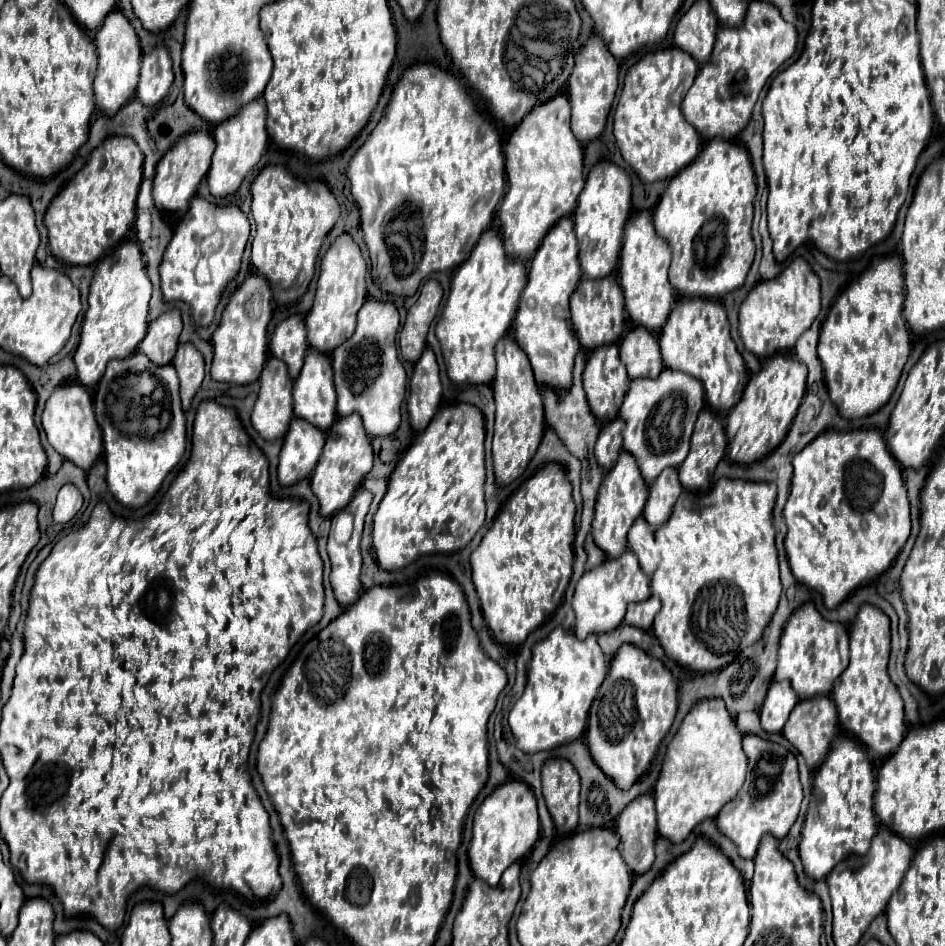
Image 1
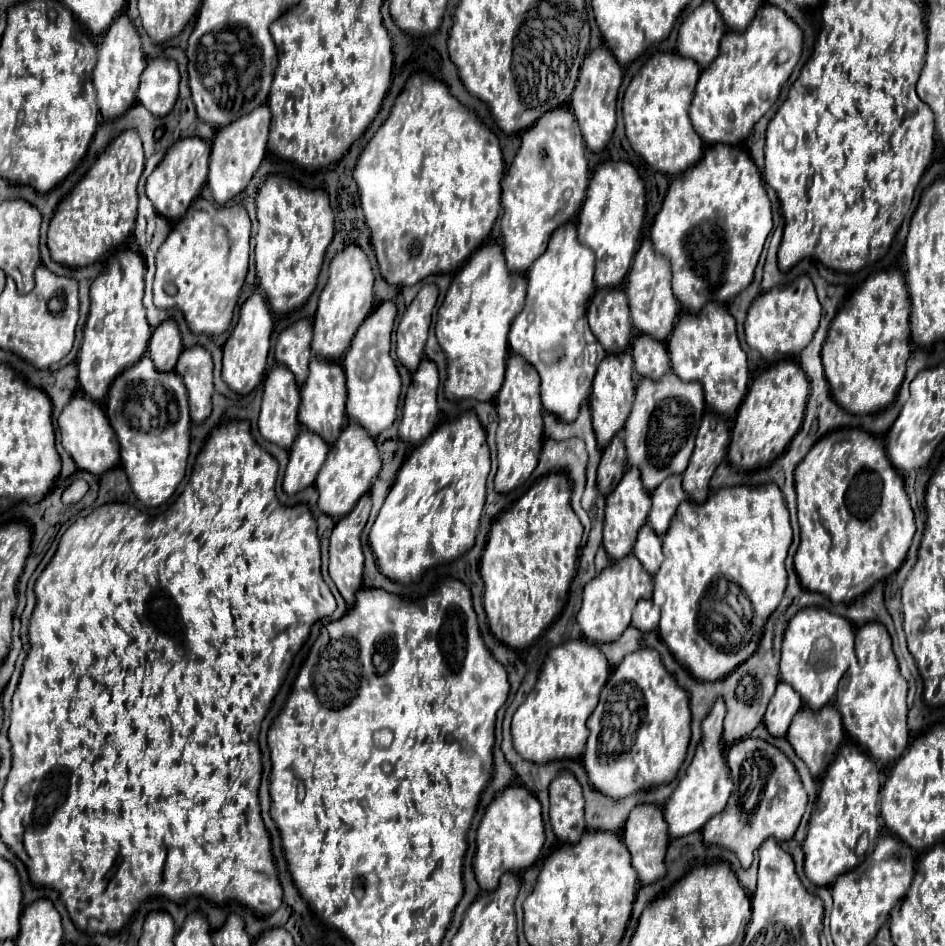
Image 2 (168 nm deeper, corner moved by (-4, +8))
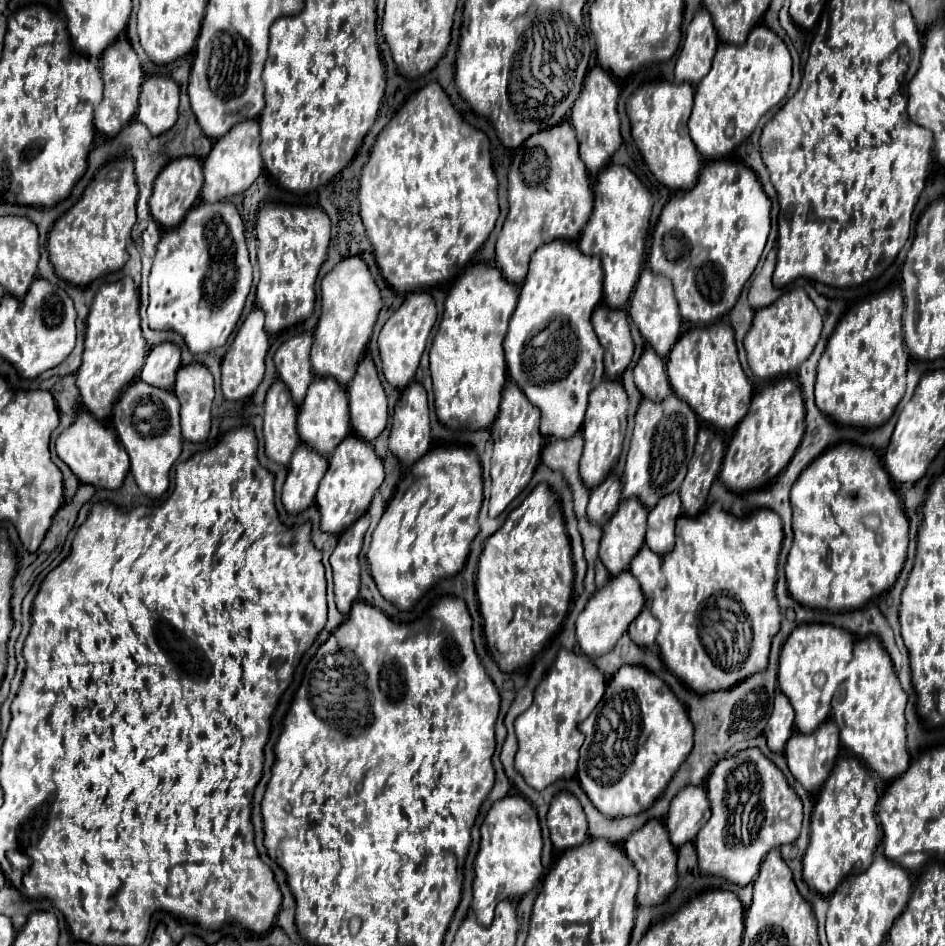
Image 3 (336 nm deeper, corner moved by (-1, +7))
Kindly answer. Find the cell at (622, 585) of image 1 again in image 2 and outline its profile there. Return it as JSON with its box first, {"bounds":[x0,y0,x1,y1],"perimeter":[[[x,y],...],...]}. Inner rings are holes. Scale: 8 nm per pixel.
{"bounds":[577,554,653,644],"perimeter":[[[633,554],[613,562],[599,576],[595,576],[595,580],[591,580],[591,584],[587,584],[587,588],[583,590],[583,606],[577,614],[577,624],[581,626],[583,638],[591,640],[593,644],[617,640],[631,624],[635,604],[641,598],[649,600],[651,594],[653,594],[653,578],[645,572],[643,580],[643,566]]]}

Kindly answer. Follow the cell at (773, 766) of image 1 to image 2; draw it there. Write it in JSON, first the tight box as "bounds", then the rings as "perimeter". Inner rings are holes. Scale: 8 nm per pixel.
{"bounds":[703,738,807,870],"perimeter":[[[743,738],[731,744],[727,748],[727,766],[735,784],[733,796],[729,798],[729,808],[733,810],[733,816],[729,822],[715,822],[713,816],[703,826],[703,844],[721,846],[735,852],[741,866],[747,870],[753,862],[755,852],[767,838],[775,838],[777,842],[793,838],[807,808],[807,792],[789,758],[781,750],[759,738]]]}

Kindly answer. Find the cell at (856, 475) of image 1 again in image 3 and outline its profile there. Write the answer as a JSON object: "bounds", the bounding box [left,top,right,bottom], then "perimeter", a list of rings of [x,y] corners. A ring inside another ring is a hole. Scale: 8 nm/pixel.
{"bounds":[786,443,908,611],"perimeter":[[[838,443],[820,453],[792,487],[792,531],[794,543],[786,561],[786,581],[792,597],[808,607],[830,611],[852,611],[864,607],[872,597],[890,589],[904,567],[908,549],[908,519],[894,493],[892,481],[876,451],[858,443]]]}

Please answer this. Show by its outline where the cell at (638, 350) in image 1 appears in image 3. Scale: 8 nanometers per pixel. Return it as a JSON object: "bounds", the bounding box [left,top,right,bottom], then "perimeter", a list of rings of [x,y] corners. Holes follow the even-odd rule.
{"bounds":[634,347,672,401],"perimeter":[[[650,347],[644,349],[640,361],[634,367],[634,381],[642,395],[652,401],[662,401],[672,391],[664,369],[664,359]]]}

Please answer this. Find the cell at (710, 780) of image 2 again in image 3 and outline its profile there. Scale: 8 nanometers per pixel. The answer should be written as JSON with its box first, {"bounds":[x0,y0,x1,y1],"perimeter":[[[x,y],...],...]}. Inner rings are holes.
{"bounds":[666,785,710,845],"perimeter":[[[686,785],[676,793],[666,815],[666,829],[672,845],[694,841],[700,827],[710,819],[710,799],[706,785]]]}

